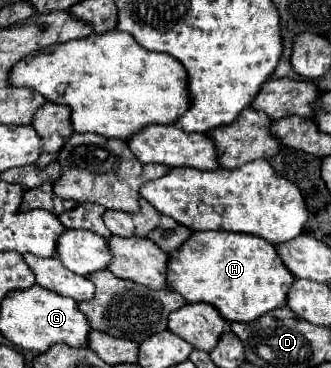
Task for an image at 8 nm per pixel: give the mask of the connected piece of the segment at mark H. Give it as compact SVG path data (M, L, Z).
M193 232L185 244L169 254L167 262L167 286L179 292L187 302L205 302L219 310L227 322L253 322L261 314L285 306L289 286L293 284L293 274L283 266L273 244L257 236L229 234L229 232Z

